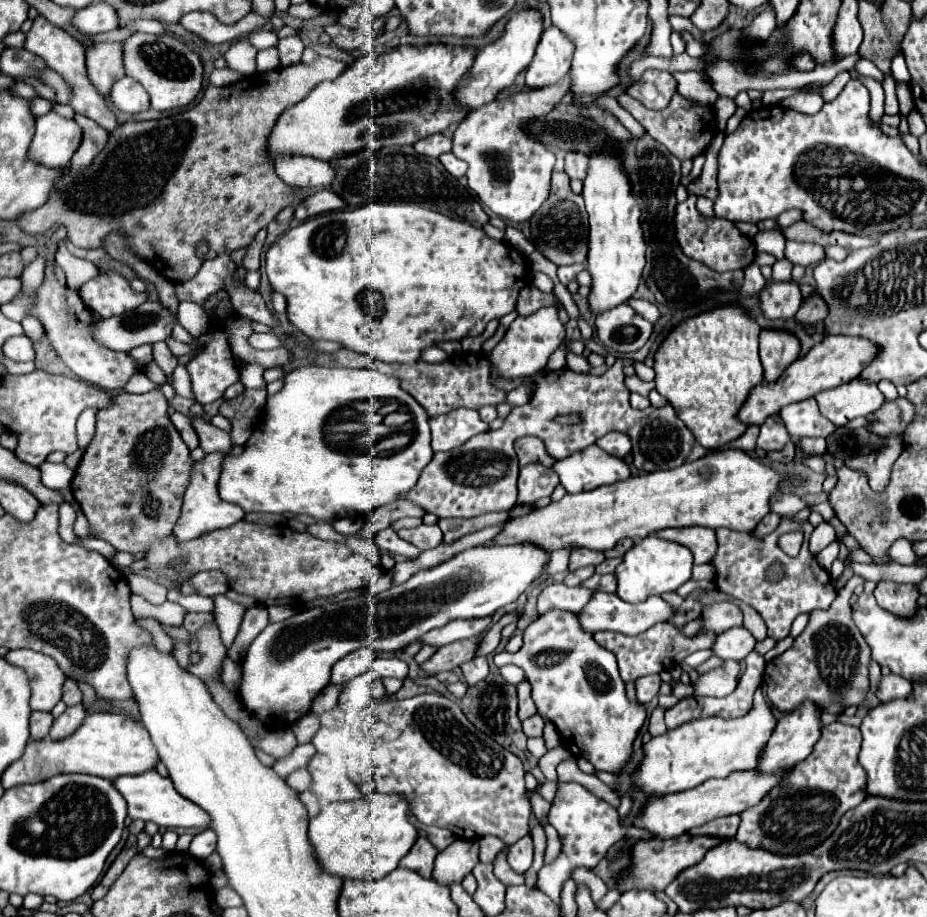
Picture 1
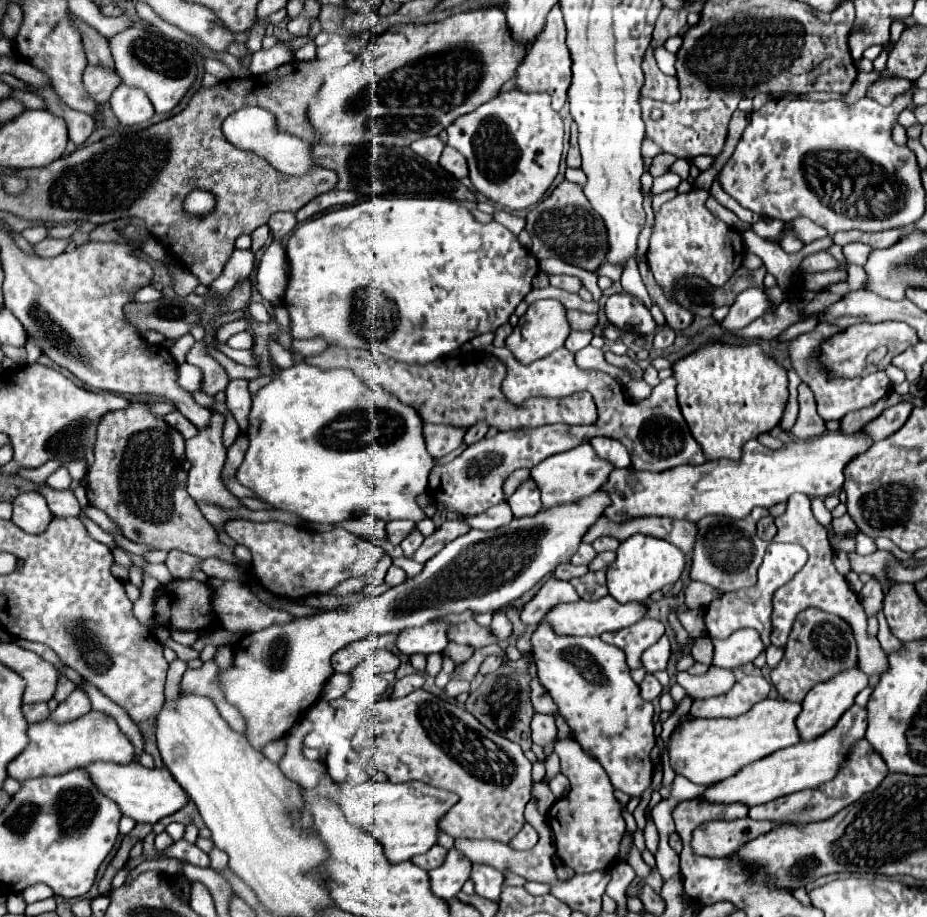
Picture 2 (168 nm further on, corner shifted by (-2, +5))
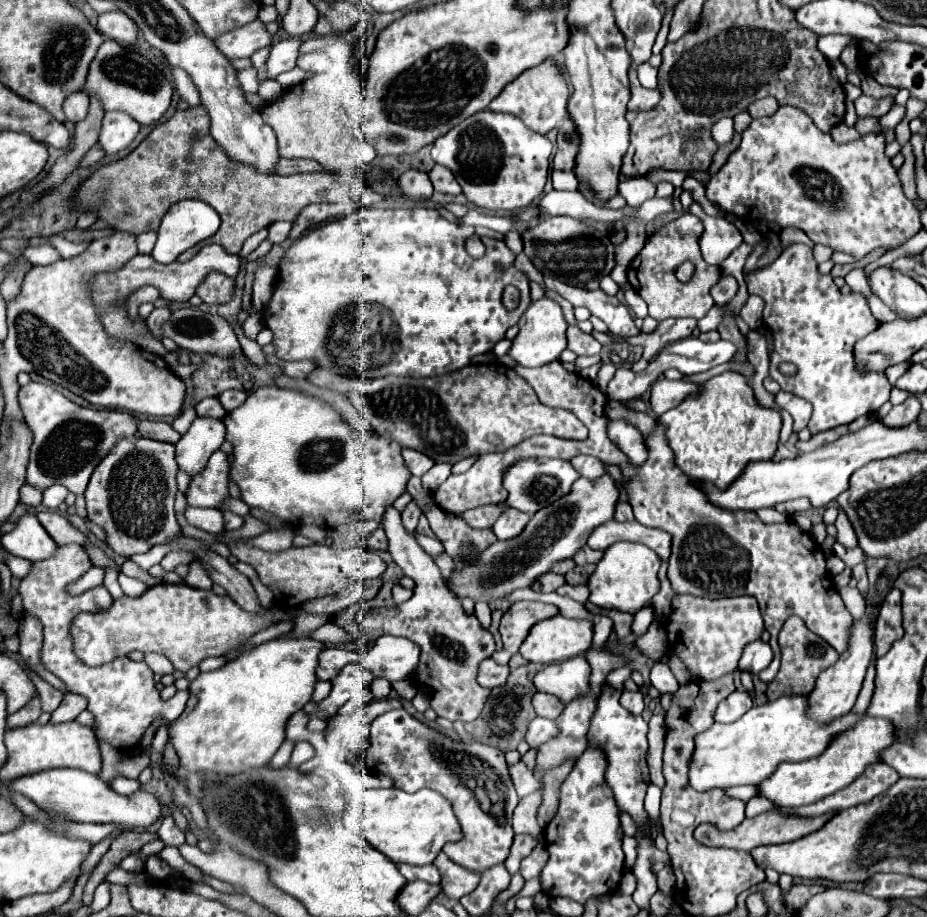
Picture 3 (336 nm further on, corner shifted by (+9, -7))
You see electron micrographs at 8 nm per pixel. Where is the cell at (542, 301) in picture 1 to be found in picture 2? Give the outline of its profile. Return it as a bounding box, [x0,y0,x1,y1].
[567,310,599,332]

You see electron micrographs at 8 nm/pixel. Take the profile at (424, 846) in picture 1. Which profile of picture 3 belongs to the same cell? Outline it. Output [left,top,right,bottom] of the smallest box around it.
[400,864,440,884]

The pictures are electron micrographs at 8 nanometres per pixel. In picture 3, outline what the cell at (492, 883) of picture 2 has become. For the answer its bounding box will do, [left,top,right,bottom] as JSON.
[434,852,480,900]

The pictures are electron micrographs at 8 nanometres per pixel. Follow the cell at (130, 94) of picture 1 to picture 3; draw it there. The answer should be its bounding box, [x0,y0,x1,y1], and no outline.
[98,110,140,154]

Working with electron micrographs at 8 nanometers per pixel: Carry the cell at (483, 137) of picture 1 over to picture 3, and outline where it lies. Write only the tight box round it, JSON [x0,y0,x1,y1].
[432,108,552,212]

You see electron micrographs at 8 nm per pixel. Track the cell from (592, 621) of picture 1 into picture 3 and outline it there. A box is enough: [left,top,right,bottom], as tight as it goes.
[520,614,592,664]

